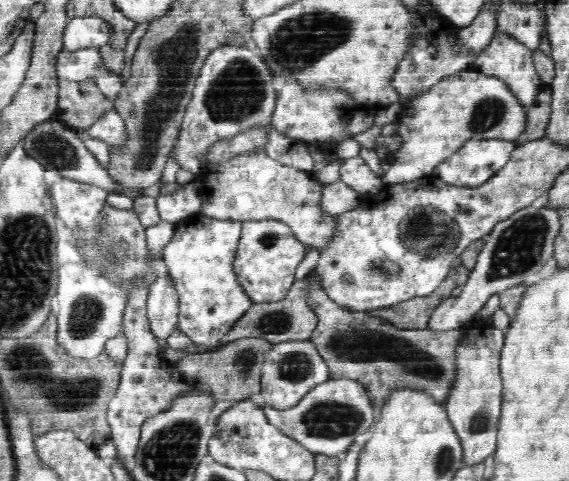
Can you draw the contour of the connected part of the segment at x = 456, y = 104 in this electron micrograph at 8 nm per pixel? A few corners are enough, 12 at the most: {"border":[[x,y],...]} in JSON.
{"border":[[471,68],[406,100],[385,184],[435,175],[470,140],[512,142],[525,107]]}

